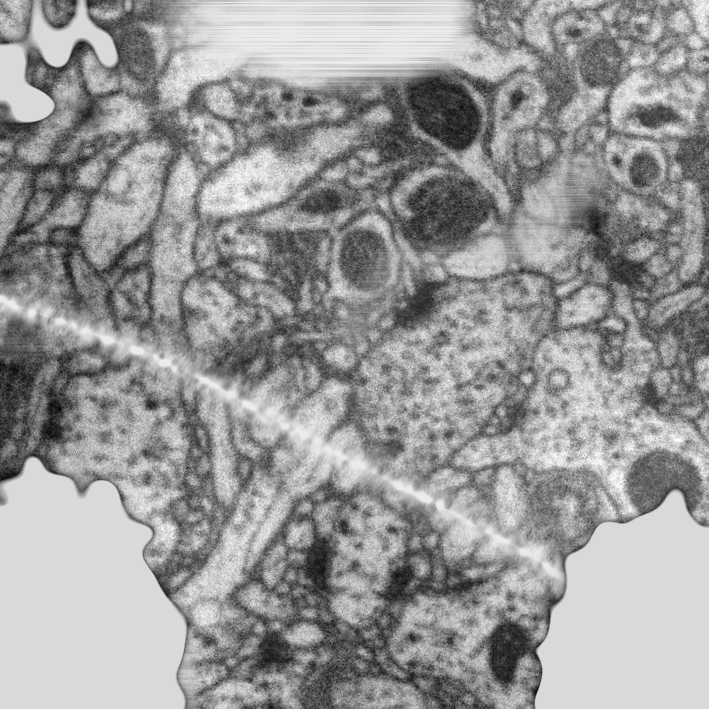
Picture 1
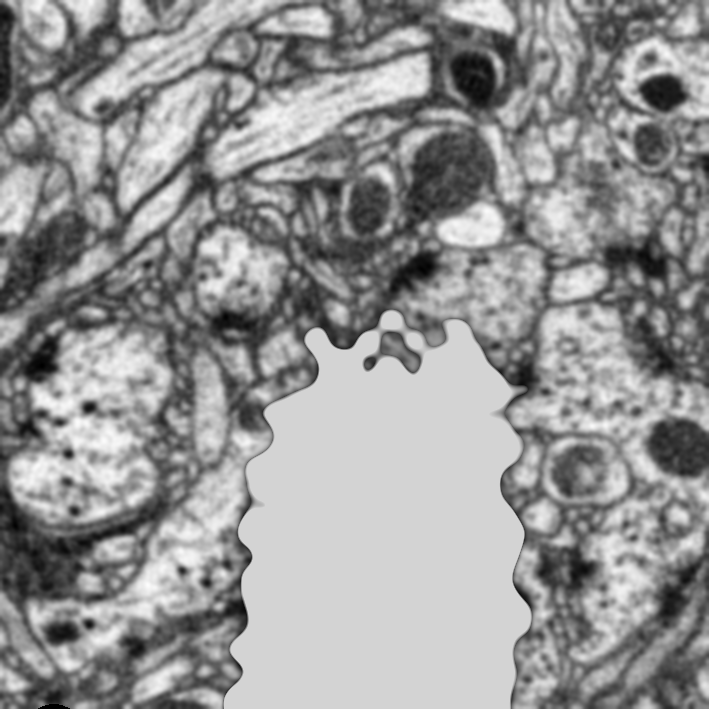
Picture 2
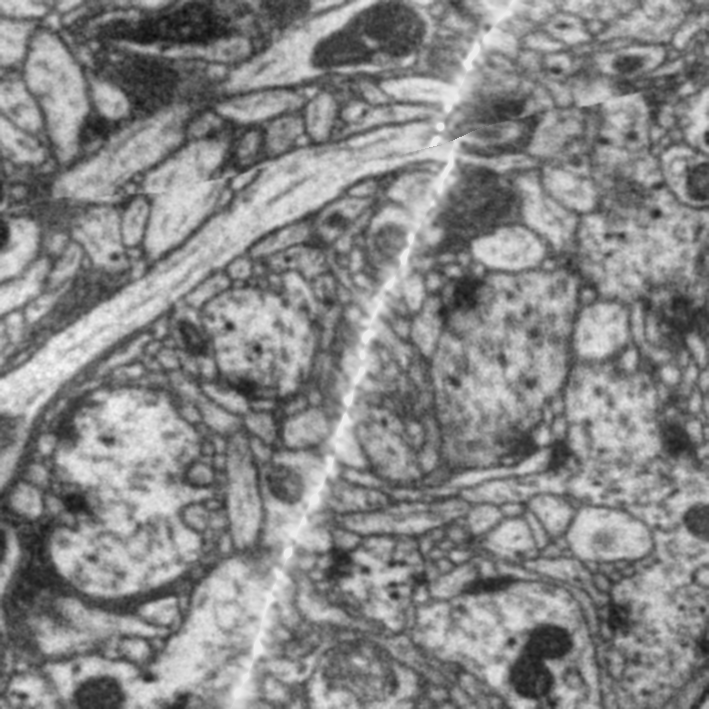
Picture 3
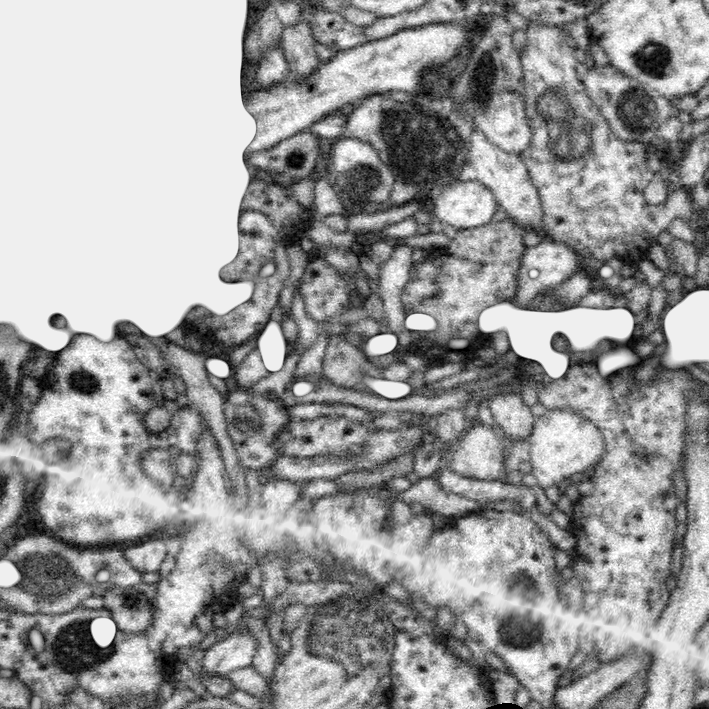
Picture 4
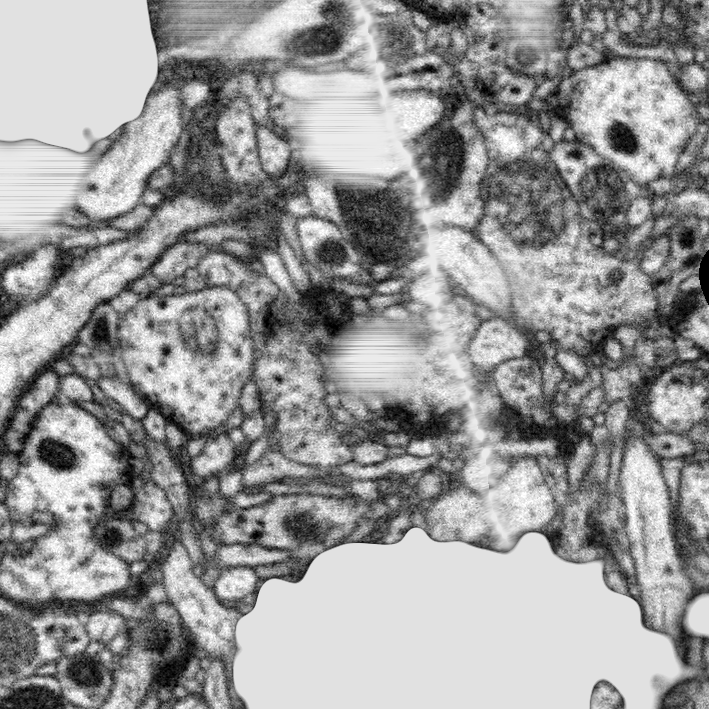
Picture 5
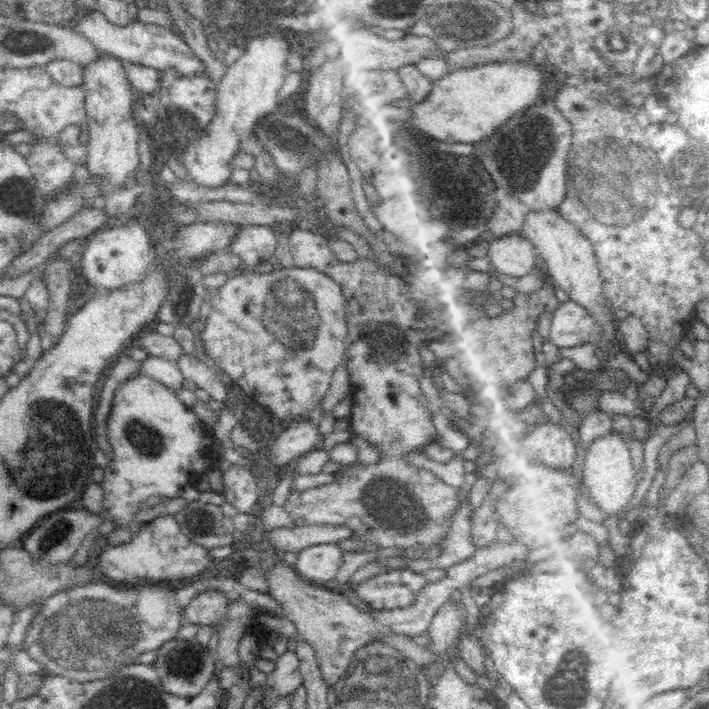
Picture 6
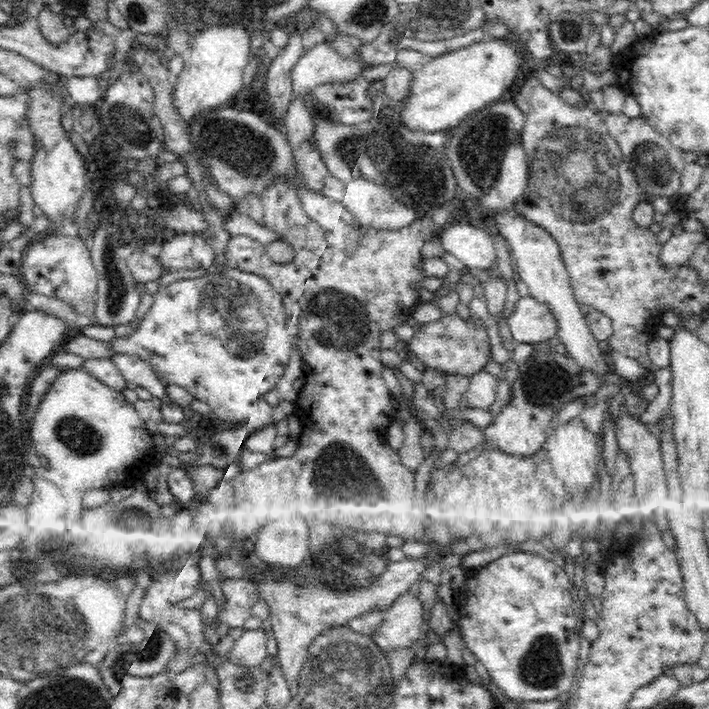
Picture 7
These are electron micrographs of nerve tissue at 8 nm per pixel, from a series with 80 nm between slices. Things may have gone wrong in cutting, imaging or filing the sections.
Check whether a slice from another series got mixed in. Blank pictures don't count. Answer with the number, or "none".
none

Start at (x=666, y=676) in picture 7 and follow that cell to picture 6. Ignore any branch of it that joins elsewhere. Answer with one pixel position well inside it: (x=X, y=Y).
(x=659, y=707)

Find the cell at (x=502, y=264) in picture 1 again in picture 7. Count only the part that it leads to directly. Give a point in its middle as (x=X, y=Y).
(x=461, y=240)

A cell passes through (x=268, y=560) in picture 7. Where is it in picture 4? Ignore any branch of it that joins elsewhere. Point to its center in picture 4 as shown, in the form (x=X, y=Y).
(x=278, y=497)

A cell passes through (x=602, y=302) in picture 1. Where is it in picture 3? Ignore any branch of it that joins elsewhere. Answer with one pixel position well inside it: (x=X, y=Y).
(x=601, y=329)

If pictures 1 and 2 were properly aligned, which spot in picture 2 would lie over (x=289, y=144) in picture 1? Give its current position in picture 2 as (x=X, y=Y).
(x=314, y=94)

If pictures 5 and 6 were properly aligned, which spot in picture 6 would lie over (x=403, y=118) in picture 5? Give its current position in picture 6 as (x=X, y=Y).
(x=491, y=98)

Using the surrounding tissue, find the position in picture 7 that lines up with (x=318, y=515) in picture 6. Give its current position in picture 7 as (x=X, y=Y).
(x=271, y=494)

